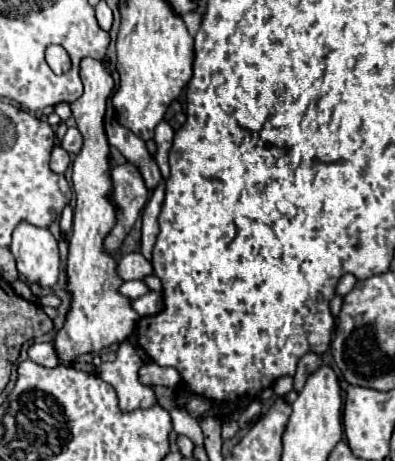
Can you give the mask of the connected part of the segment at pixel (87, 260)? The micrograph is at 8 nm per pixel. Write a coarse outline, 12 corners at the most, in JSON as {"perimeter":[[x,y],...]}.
{"perimeter":[[84,57],[72,107],[74,159],[66,261],[70,311],[58,361],[132,335],[138,313],[102,253],[114,225],[106,101],[114,81]]}

